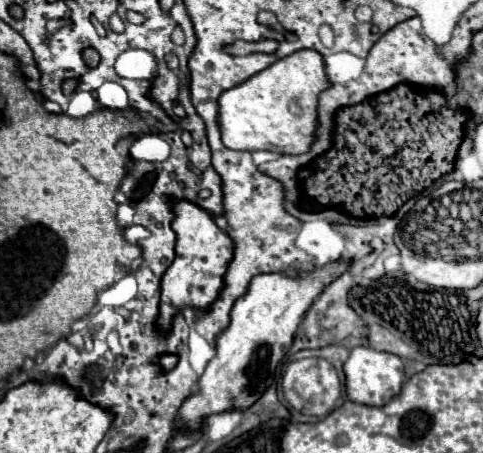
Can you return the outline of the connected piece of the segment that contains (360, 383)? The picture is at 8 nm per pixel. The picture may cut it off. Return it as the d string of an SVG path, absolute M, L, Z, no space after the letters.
M353 347L349 353L349 359L343 365L345 371L345 393L353 403L367 405L367 407L383 407L387 405L395 395L399 395L403 381L405 381L405 363L401 357L375 351L371 347Z

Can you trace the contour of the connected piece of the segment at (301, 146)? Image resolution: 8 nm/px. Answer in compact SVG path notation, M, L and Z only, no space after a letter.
M301 49L275 61L271 67L255 73L251 79L225 91L219 97L219 123L223 143L229 149L243 149L243 151L265 149L287 155L307 153L307 149L311 149L311 145L315 143L315 129L319 127L317 99L329 87L331 81L327 81L327 73L323 69L323 55L315 53L313 49Z

